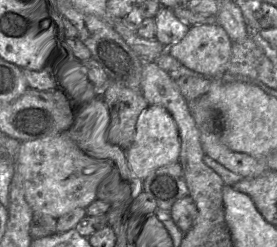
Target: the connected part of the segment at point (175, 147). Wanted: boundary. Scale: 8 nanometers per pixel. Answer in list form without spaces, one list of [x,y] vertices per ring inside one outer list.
[[[148,106],[132,147],[125,151],[131,167],[134,191],[144,192],[144,186],[152,175],[169,164],[179,162],[180,147],[178,130],[171,114],[163,106]]]

